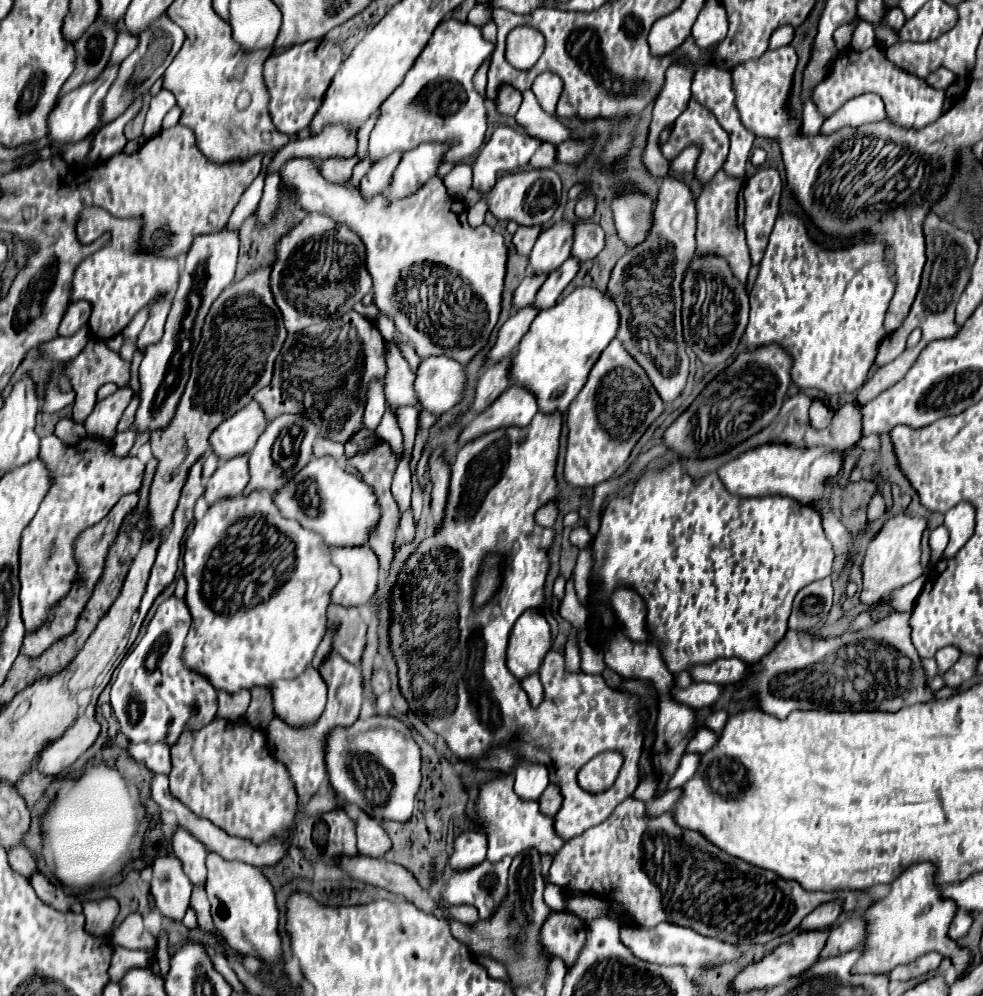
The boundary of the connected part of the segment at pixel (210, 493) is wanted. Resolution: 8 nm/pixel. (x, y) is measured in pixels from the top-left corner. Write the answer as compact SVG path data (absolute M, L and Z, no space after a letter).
M236 456L222 462L206 484L206 502L212 504L222 496L242 494L248 478L248 456Z

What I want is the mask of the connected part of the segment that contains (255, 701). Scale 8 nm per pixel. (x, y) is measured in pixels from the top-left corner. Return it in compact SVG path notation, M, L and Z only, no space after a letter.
M254 688L252 692L252 700L246 712L246 720L254 726L266 728L268 722L274 718L274 708L272 708L272 694L266 688Z

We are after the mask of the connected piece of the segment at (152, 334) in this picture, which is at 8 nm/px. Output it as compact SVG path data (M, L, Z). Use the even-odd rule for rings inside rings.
M160 300L160 302L156 302L152 306L150 320L146 322L142 334L138 334L138 338L136 338L136 346L138 346L138 350L142 354L144 354L144 348L148 348L150 344L160 342L160 338L164 334L164 322L166 322L168 310L170 310L170 302L168 300Z

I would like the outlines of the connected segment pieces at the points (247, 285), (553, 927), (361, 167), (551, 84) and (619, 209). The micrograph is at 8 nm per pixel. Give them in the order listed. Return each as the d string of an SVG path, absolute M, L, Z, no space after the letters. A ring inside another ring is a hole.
M270 268L250 272L244 280L232 284L212 304L204 328L202 340L192 358L192 374L182 394L176 416L162 432L154 432L150 438L152 454L158 460L158 468L150 488L148 516L152 516L152 532L144 532L144 542L162 534L172 524L180 490L190 466L210 448L210 432L228 416L244 408L256 390L262 390L272 380L274 360L286 340L286 326L282 314L274 304L268 286Z
M552 912L542 926L540 942L552 956L564 960L566 968L574 964L576 956L580 956L580 948L586 940L586 926L578 916L570 912Z
M367 154L365 158L362 161L358 162L354 167L350 184L355 188L359 188L361 179L370 170L372 165L373 162L370 156Z
M544 72L544 74L536 76L536 80L532 84L532 92L538 98L540 106L548 114L552 114L556 110L556 102L558 102L560 92L562 92L562 80L552 72Z
M632 192L624 194L622 198L616 198L612 202L616 230L620 238L628 244L628 248L636 246L644 240L648 232L648 196Z

